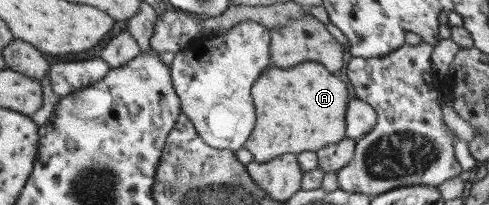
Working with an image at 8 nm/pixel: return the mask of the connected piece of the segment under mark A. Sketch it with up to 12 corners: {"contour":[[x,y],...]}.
{"contour":[[318,63],[250,87],[254,162],[345,137],[346,84]]}

